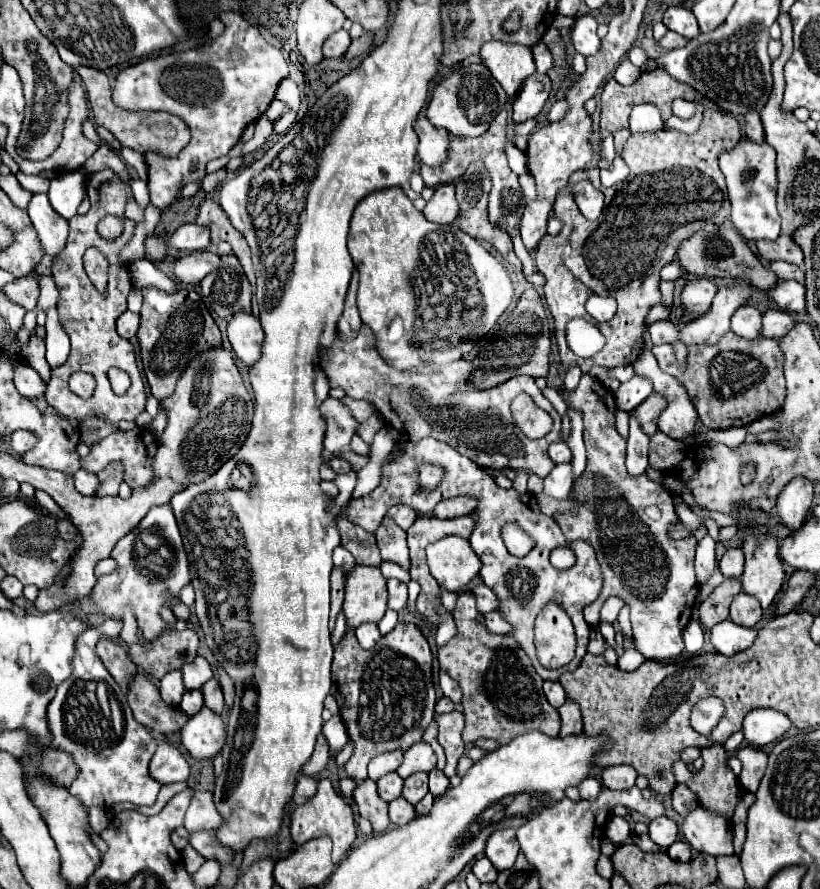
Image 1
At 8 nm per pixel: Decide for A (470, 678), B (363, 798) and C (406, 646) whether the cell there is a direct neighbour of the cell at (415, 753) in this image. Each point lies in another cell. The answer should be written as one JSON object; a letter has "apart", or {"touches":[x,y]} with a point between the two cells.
{"A":"apart","B":"apart","C":{"touches":[412,745]}}

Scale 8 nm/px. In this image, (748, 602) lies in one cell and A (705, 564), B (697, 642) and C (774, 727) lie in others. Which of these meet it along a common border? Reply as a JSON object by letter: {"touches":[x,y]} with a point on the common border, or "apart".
{"A":"apart","B":"apart","C":"apart"}

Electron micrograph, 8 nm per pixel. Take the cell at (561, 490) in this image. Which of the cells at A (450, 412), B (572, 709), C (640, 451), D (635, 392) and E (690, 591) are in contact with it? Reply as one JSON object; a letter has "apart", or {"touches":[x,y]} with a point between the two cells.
{"A":{"touches":[549,472]},"B":"apart","C":"apart","D":"apart","E":{"touches":[571,488]}}

